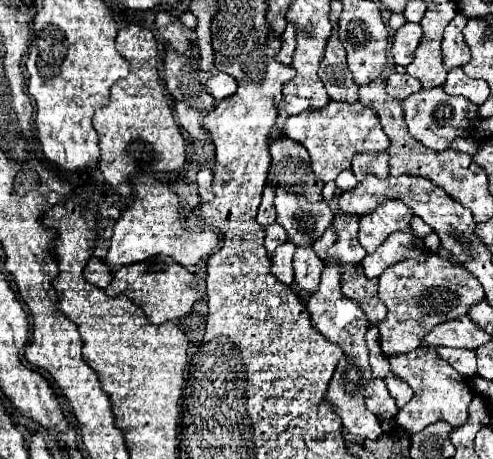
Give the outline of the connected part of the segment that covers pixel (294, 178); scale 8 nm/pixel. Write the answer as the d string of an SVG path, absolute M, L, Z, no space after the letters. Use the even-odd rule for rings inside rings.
M281 136L271 142L269 180L287 192L303 194L311 202L321 200L323 182L315 178L307 150L289 138Z

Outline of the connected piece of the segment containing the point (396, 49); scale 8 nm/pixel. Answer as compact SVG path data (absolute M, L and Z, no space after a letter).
M405 24L395 32L395 42L393 42L393 60L399 66L407 66L413 60L415 48L421 42L421 26L419 24Z

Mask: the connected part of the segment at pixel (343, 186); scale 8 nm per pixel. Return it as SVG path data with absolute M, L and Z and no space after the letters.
M347 170L347 172L339 174L339 178L335 180L335 186L337 186L341 192L345 192L345 190L353 190L353 188L357 186L357 178L355 178L355 174L353 174L351 170Z

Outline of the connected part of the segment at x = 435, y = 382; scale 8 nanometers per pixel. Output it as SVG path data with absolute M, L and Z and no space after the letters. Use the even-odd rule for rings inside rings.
M433 348L411 350L411 354L399 354L399 358L391 358L389 362L391 362L393 376L407 382L415 392L415 396L399 410L399 414L395 418L399 428L415 434L437 420L445 420L455 428L463 426L467 422L467 418L469 418L467 408L471 404L473 392L471 392L467 380L461 374L457 374L445 360L441 360Z

